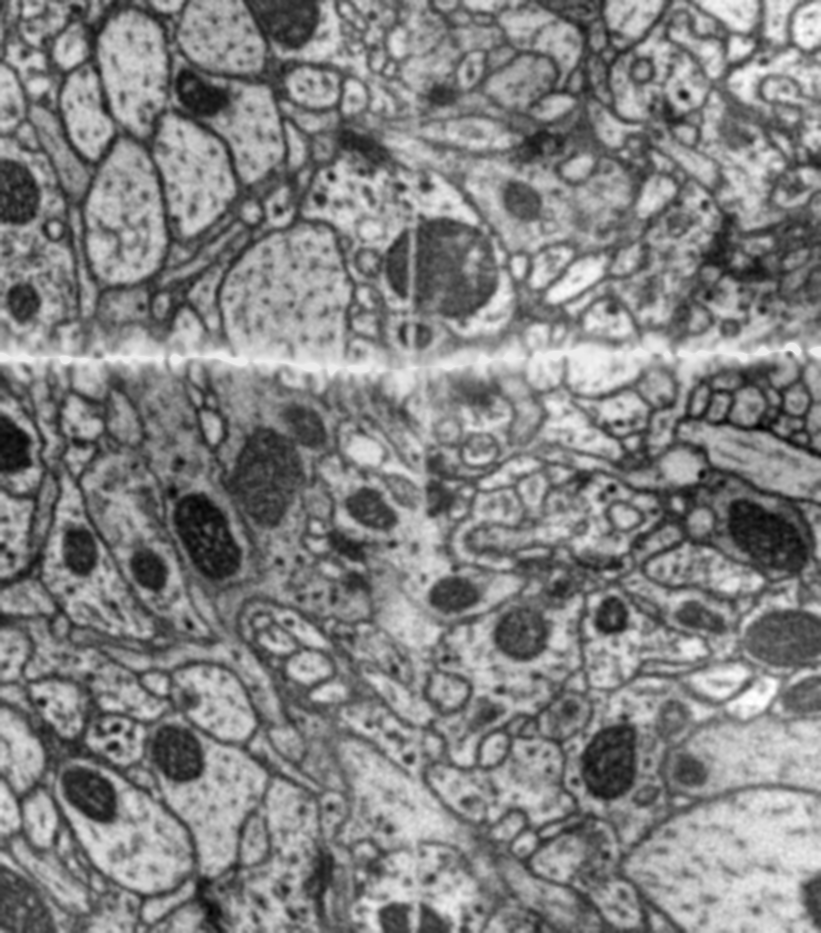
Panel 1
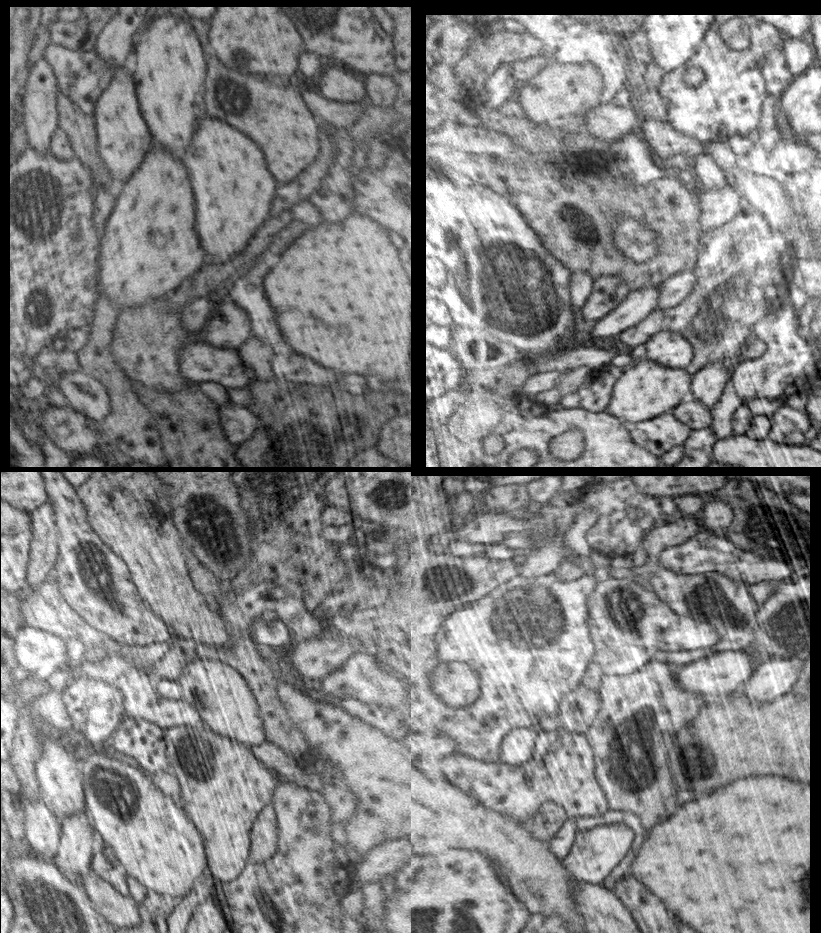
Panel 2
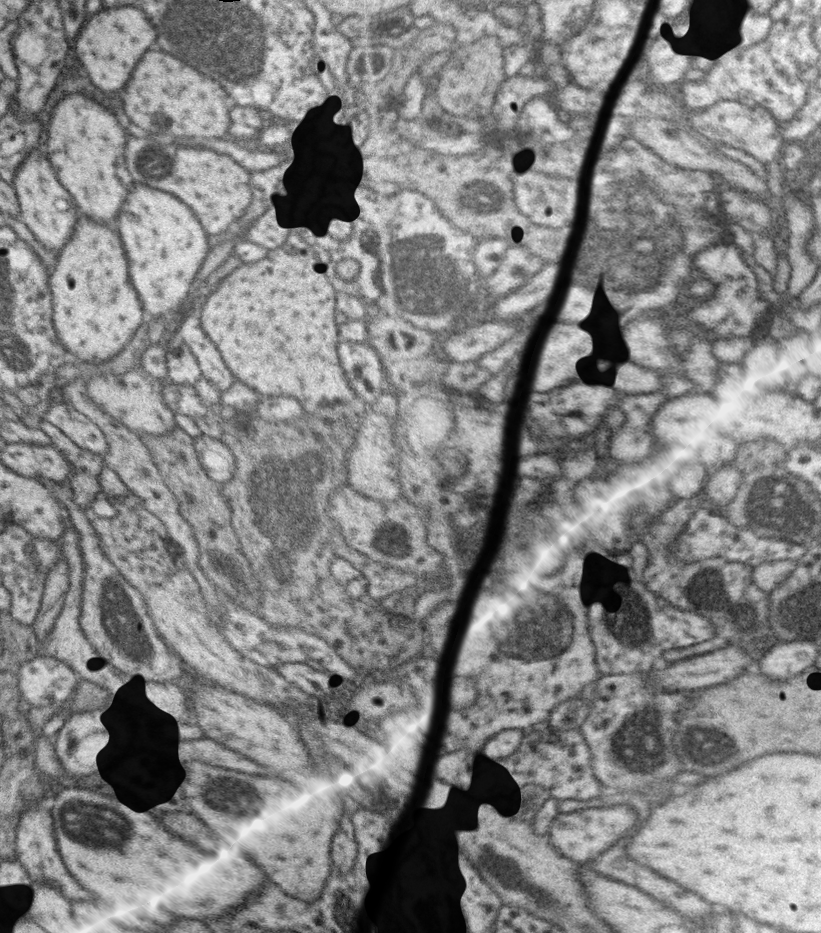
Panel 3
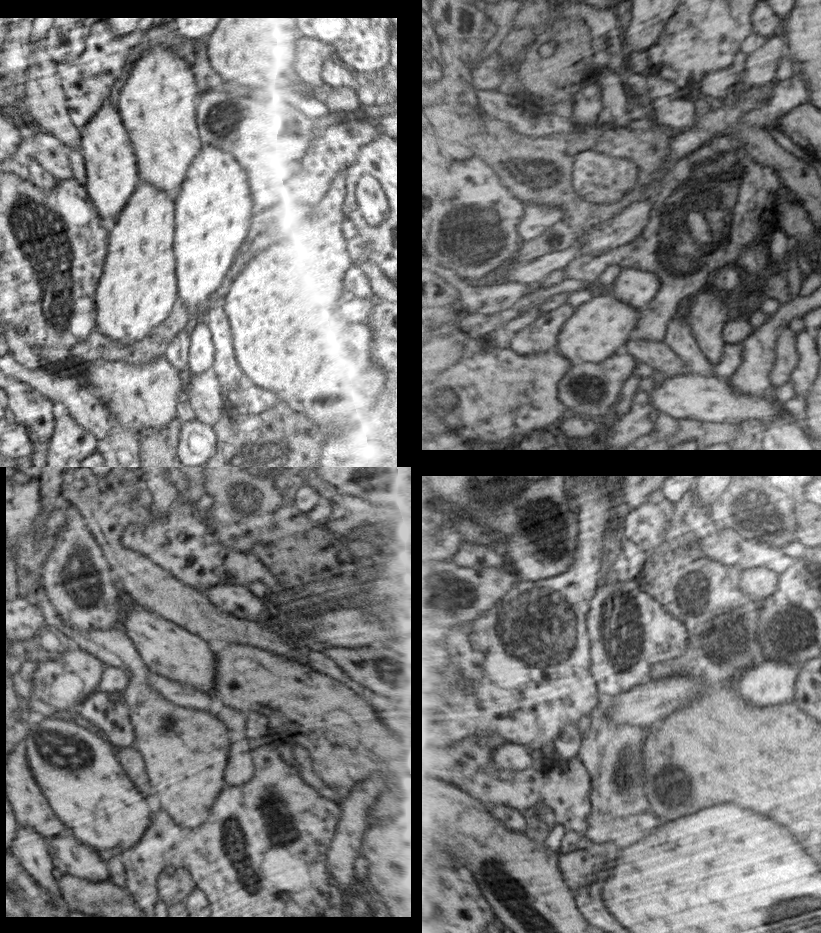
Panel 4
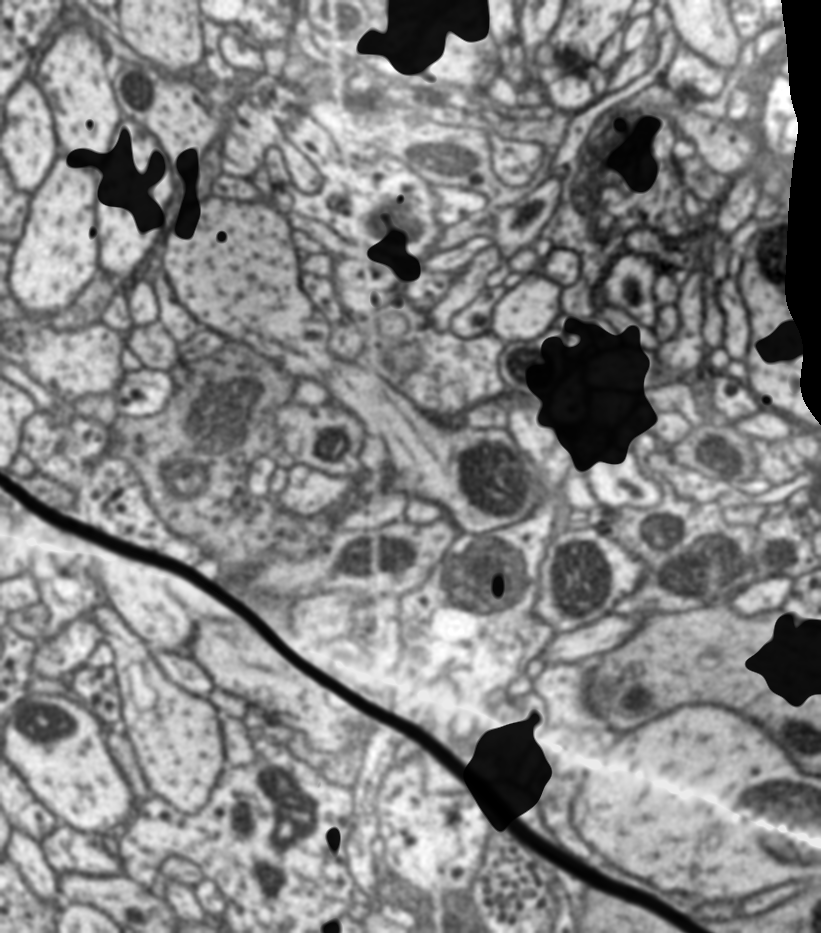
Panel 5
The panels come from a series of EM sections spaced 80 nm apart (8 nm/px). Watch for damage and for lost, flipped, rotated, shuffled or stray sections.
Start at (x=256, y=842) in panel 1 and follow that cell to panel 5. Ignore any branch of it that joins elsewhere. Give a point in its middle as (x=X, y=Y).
(x=239, y=751)

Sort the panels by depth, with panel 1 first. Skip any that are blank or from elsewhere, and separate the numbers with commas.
1, 2, 3, 4, 5

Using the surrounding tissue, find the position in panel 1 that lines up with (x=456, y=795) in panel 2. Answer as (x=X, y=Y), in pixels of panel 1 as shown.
(x=430, y=794)

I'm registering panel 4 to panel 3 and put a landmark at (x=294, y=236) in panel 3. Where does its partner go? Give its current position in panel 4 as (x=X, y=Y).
(x=328, y=200)

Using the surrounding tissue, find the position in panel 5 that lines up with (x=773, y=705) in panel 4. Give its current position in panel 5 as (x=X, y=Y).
(x=756, y=617)

